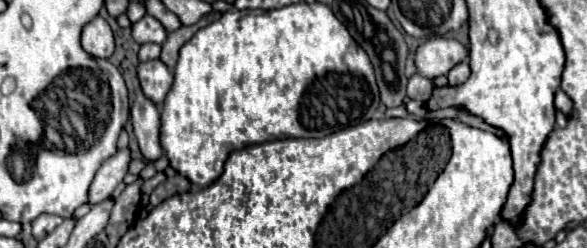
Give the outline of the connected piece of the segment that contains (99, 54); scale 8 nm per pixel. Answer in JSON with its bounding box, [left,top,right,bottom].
[82,16,114,58]

